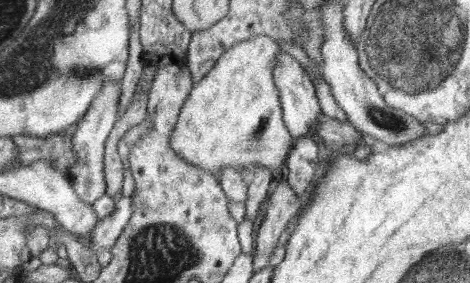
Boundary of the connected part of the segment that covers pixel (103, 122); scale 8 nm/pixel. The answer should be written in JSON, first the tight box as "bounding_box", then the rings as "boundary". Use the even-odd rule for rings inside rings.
{"bounding_box":[69,78,121,205],"boundary":[[[105,78],[105,84],[97,94],[97,99],[93,100],[88,115],[73,130],[73,149],[77,153],[77,165],[73,165],[69,178],[81,200],[92,205],[107,192],[108,183],[104,172],[105,150],[107,140],[118,122],[119,103],[121,103],[121,81],[116,78]]]}

